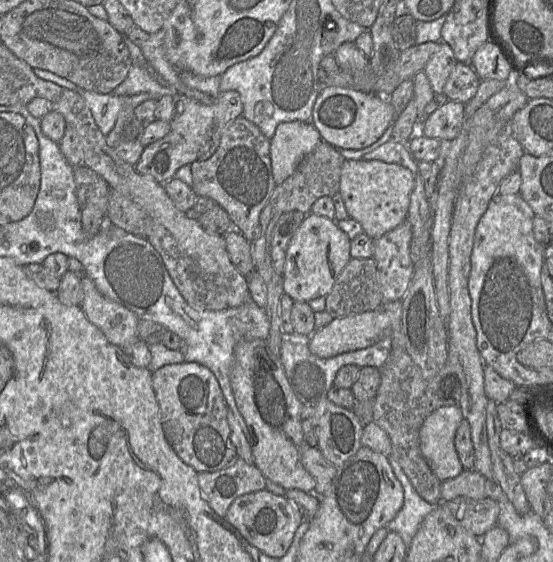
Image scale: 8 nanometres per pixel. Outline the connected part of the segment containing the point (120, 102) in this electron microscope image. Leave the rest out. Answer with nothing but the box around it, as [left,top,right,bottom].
[79,89,154,136]

